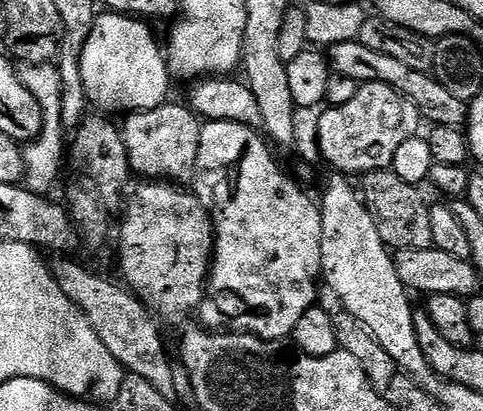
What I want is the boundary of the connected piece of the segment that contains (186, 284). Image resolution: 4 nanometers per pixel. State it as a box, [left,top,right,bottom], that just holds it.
[116,180,214,327]

